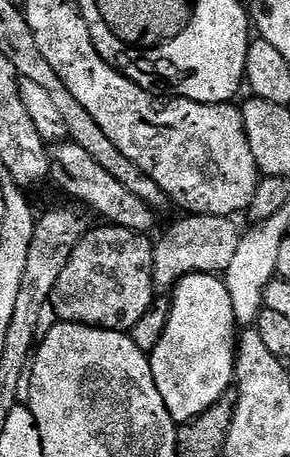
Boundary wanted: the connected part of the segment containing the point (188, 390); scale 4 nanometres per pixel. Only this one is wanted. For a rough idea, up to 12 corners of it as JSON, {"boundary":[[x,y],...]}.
{"boundary":[[191,273],[149,356],[172,419],[232,388],[237,322],[227,282]]}

